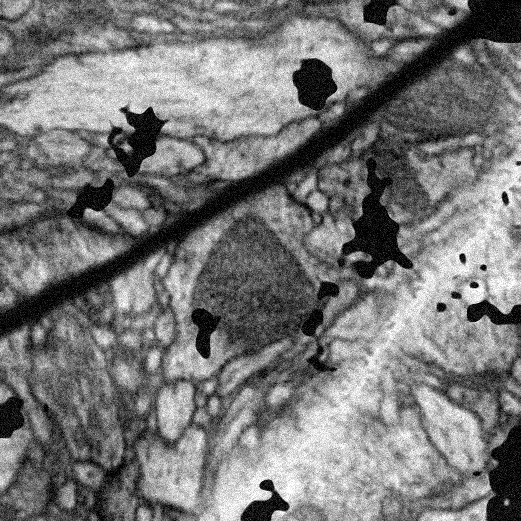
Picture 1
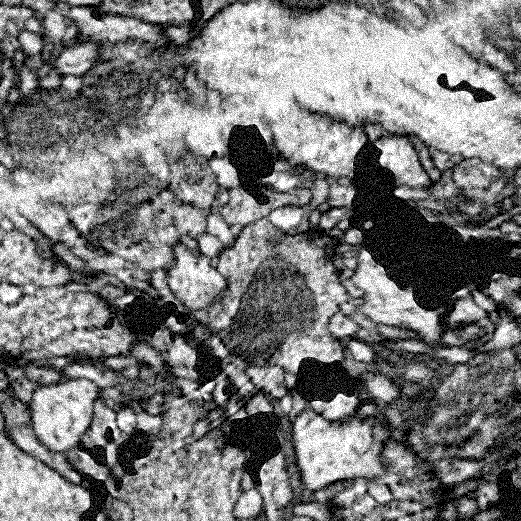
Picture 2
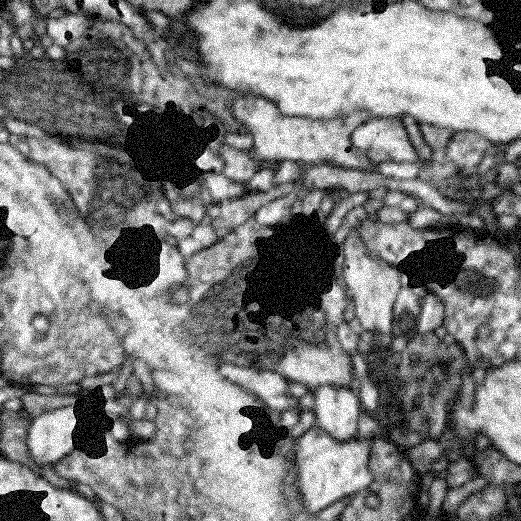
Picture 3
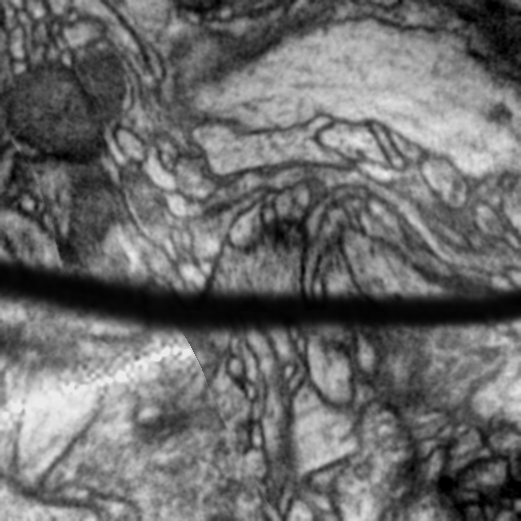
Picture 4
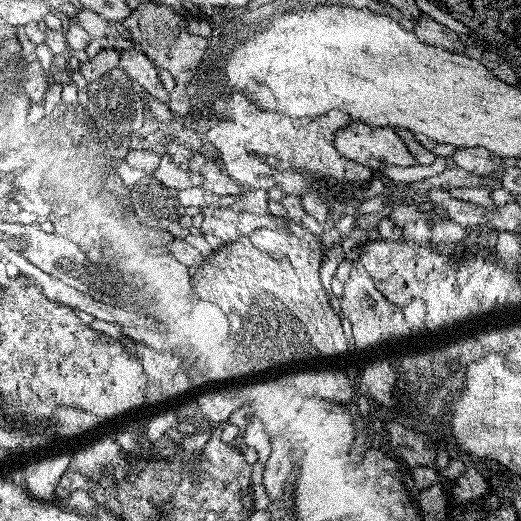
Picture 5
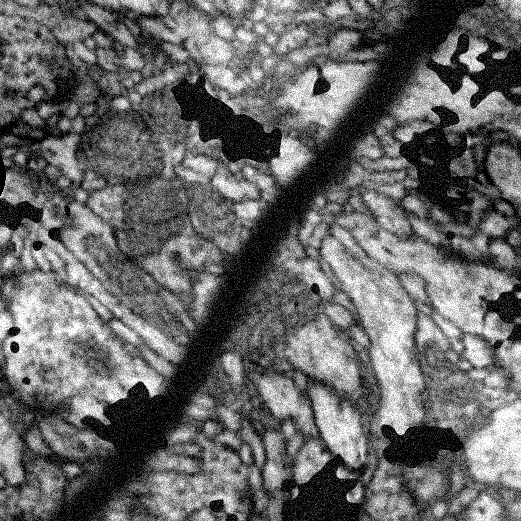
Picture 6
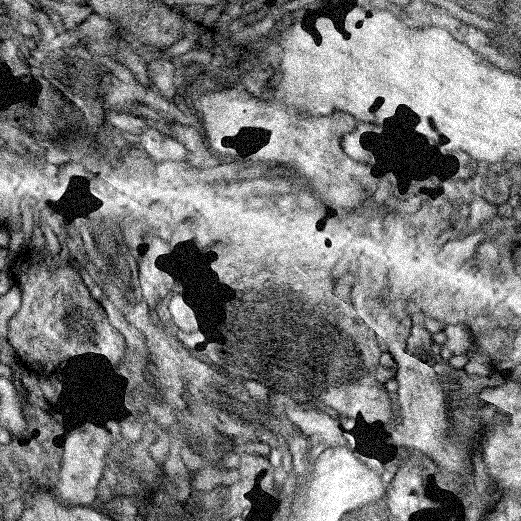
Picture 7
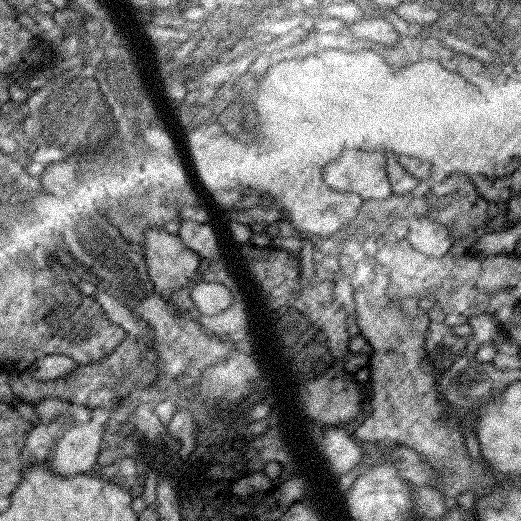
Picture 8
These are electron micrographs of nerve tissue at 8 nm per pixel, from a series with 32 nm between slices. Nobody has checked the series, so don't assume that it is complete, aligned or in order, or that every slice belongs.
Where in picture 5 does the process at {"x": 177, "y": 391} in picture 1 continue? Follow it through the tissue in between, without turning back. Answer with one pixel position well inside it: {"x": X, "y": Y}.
{"x": 331, "y": 424}

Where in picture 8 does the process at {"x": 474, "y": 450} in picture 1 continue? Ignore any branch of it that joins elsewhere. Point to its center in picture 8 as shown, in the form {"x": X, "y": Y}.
{"x": 76, "y": 452}

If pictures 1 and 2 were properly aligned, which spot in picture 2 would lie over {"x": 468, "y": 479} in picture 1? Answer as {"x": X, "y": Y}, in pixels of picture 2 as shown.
{"x": 61, "y": 452}

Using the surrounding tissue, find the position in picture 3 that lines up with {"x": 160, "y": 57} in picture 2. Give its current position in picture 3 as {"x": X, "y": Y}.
{"x": 135, "y": 35}

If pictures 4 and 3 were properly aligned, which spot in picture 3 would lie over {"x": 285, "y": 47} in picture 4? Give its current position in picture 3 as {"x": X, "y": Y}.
{"x": 339, "y": 28}

